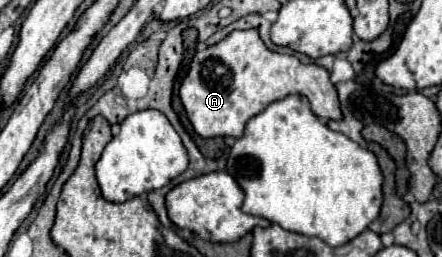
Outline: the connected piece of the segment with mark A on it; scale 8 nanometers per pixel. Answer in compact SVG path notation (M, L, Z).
M234 30L218 44L208 46L204 50L196 50L196 54L188 66L188 74L184 76L184 80L180 84L180 100L184 104L188 120L192 122L196 134L200 134L204 138L214 138L214 136L240 138L246 122L254 114L262 112L270 102L280 100L288 94L306 96L312 106L312 112L322 120L340 120L342 118L338 94L336 94L334 84L330 82L328 70L318 64L302 64L296 56L278 54L278 52L268 50L266 44L262 42L262 38L256 34L256 30Z

